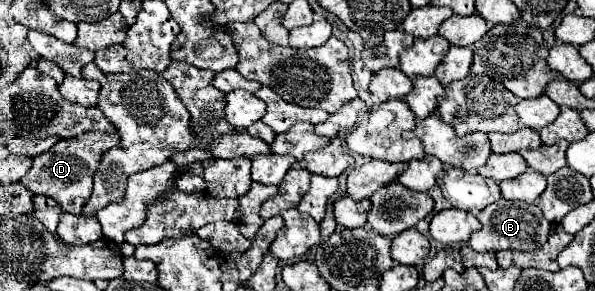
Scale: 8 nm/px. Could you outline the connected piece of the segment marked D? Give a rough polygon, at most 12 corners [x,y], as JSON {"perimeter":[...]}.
{"perimeter":[[88,131],[38,155],[22,177],[76,215],[118,133]]}

